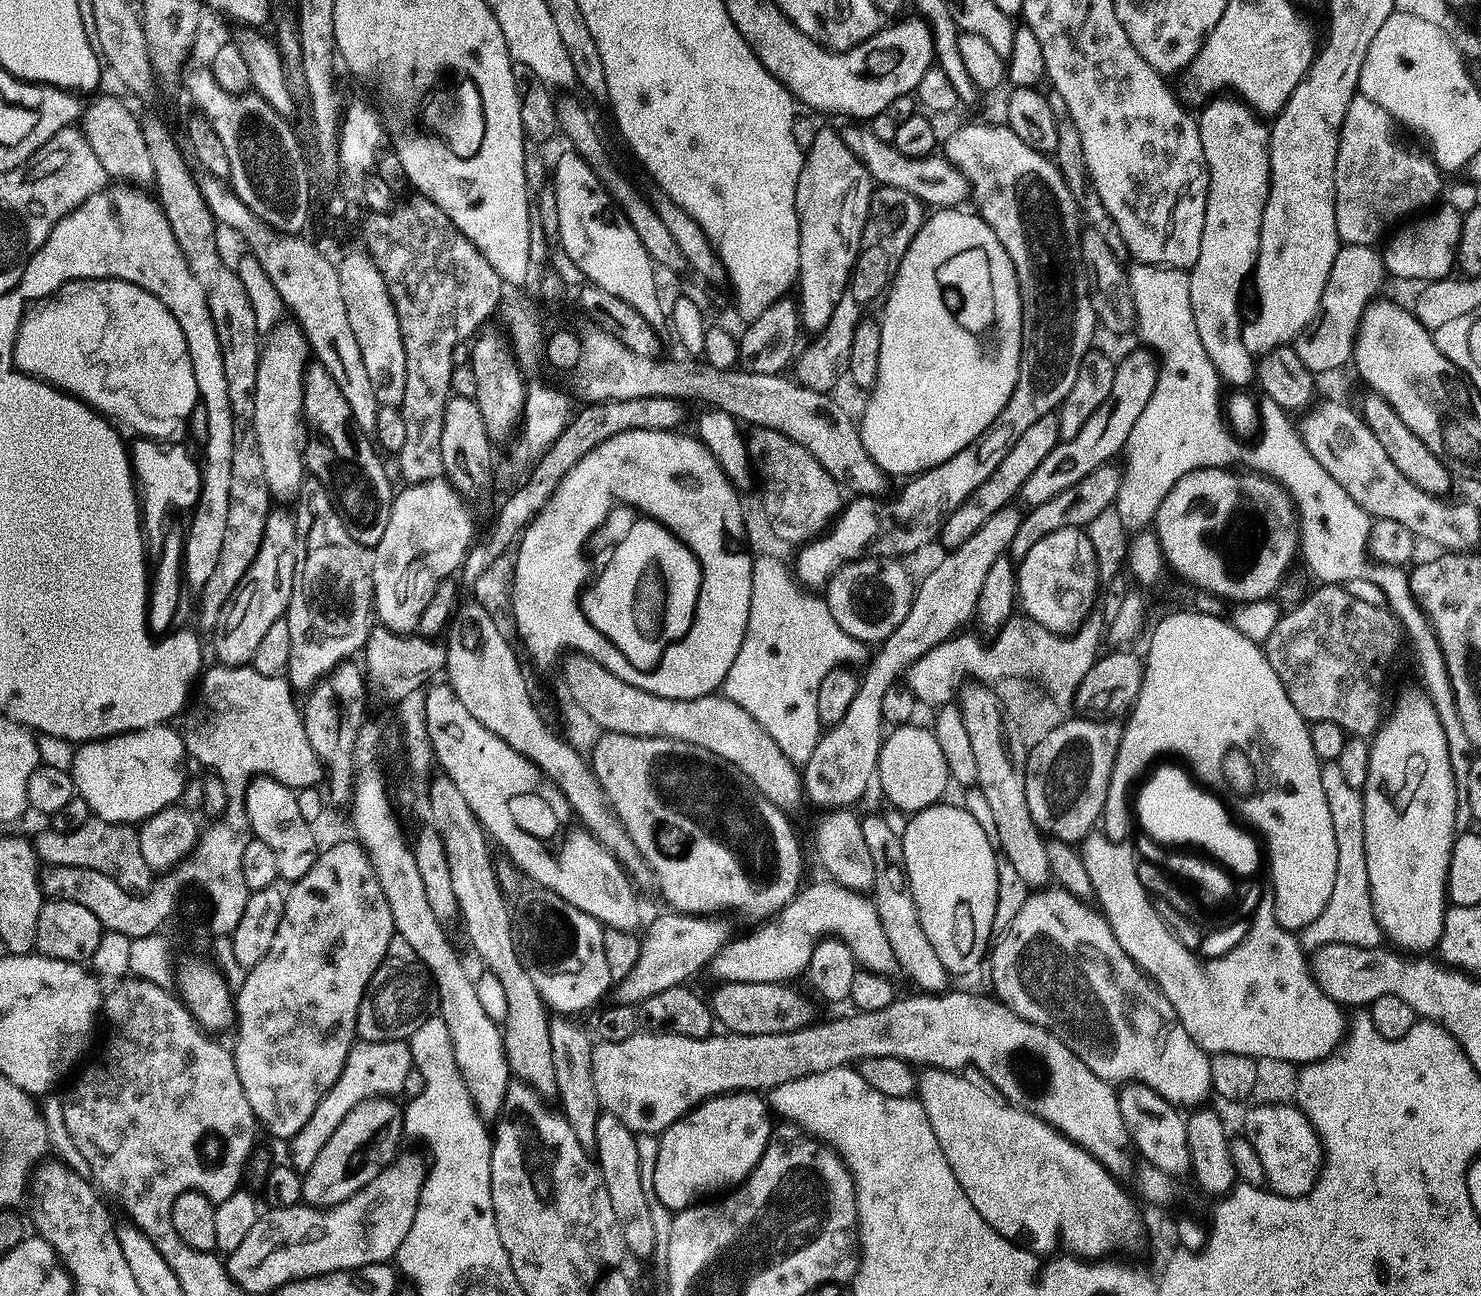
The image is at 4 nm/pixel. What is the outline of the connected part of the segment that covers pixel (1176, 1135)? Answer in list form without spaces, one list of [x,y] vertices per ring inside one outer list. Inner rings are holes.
[[[1127,1084],[1118,1095],[1123,1121],[1126,1122],[1128,1134],[1132,1138],[1133,1147],[1137,1153],[1140,1152],[1147,1163],[1173,1178],[1181,1178],[1180,1176],[1184,1174],[1189,1175],[1192,1170],[1192,1156],[1188,1123],[1183,1113],[1145,1084]]]

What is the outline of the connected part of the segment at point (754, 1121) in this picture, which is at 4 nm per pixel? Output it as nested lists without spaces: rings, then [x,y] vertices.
[[[737,1092],[707,1100],[701,1108],[683,1116],[659,1137],[656,1173],[650,1176],[650,1188],[653,1193],[656,1191],[655,1199],[660,1199],[669,1208],[669,1213],[684,1212],[717,1194],[739,1188],[758,1162],[762,1162],[768,1143],[772,1141],[774,1116],[765,1097],[760,1094],[756,1097],[756,1108],[744,1108],[744,1100],[752,1104],[756,1094]]]

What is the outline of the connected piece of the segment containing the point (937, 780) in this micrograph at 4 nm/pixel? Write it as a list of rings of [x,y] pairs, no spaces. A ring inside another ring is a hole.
[[[918,724],[901,725],[889,733],[880,752],[877,777],[887,798],[907,814],[935,807],[945,794],[947,784],[952,781],[949,763],[935,733],[918,727]]]

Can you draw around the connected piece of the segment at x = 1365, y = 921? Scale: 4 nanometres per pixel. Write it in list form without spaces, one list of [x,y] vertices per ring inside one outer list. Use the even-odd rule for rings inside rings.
[[[1328,762],[1322,767],[1322,790],[1330,805],[1330,818],[1334,818],[1334,839],[1338,841],[1338,878],[1334,878],[1334,894],[1322,918],[1310,922],[1298,939],[1305,949],[1315,950],[1341,944],[1359,948],[1378,948],[1385,943],[1384,931],[1374,914],[1370,870],[1366,868],[1366,810],[1364,793],[1347,785],[1339,762]]]

